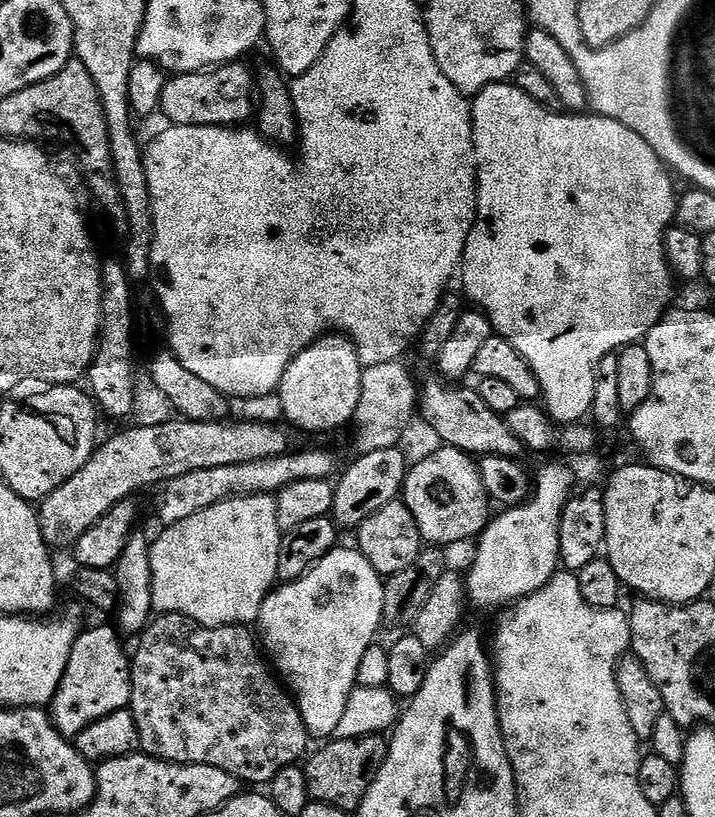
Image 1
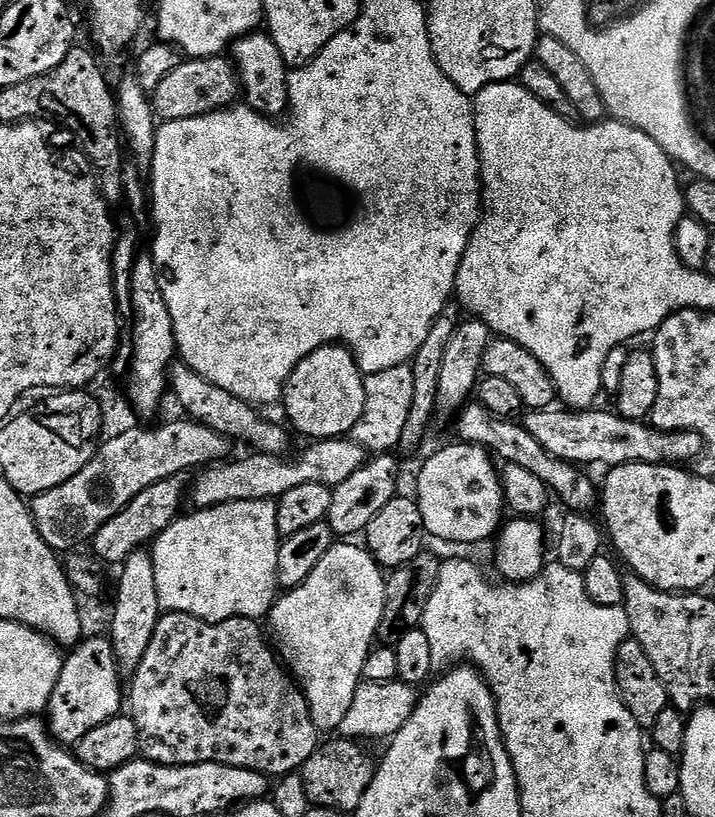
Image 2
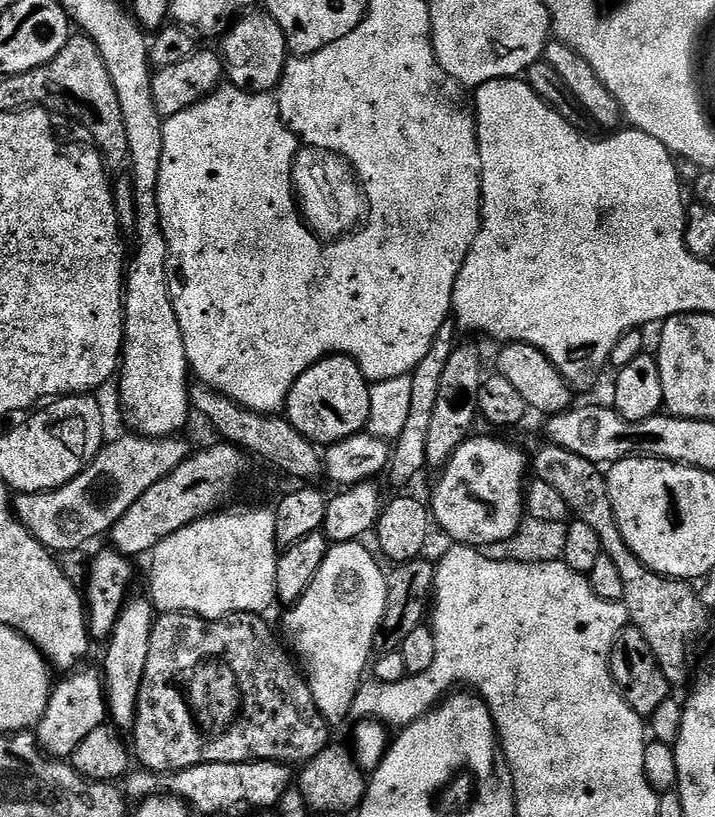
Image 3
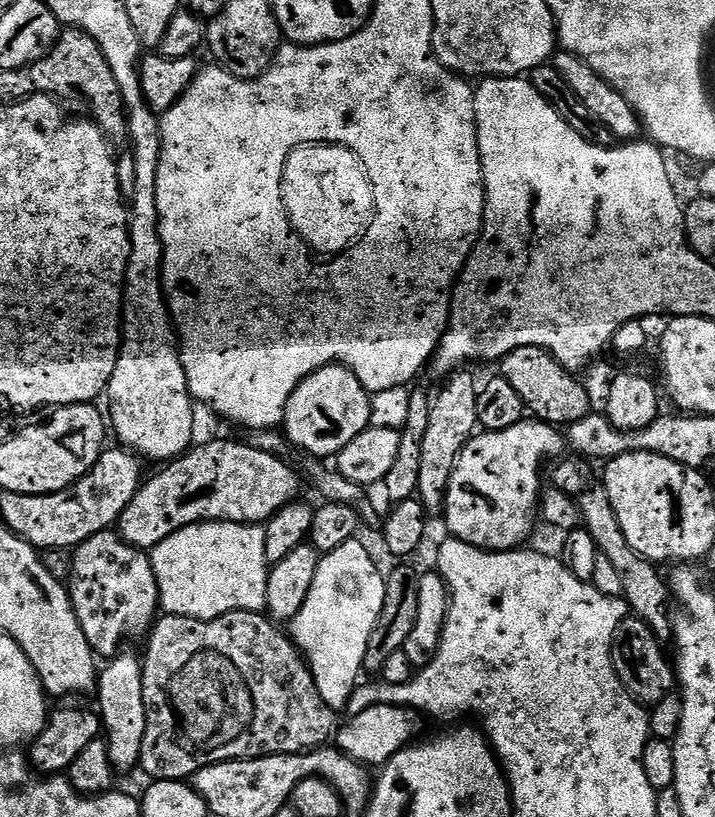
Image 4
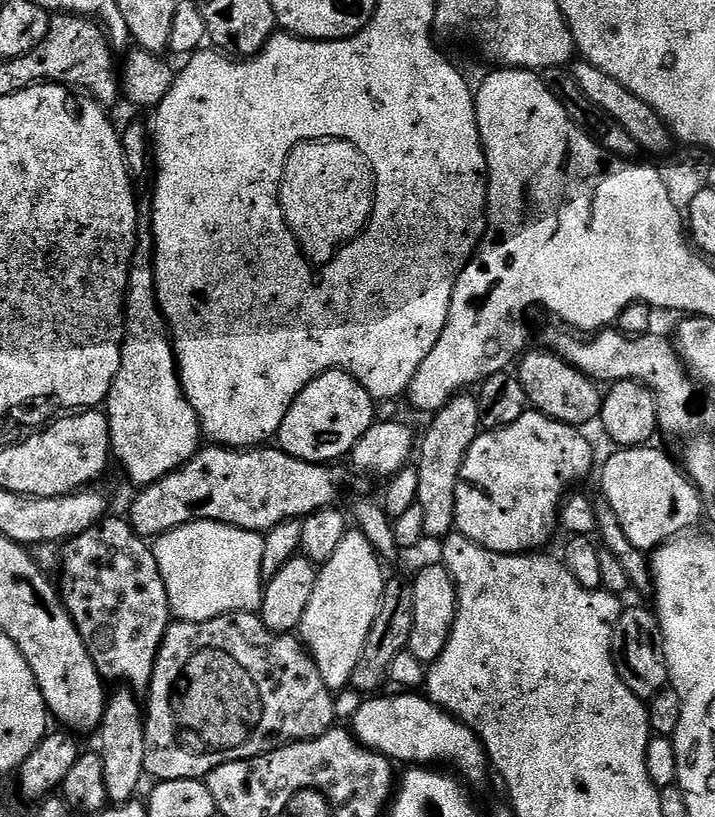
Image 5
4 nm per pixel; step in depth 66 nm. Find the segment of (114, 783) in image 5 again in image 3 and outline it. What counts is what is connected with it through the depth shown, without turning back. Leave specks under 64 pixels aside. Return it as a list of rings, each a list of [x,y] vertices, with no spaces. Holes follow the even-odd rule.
[[[144,594],[135,596],[124,601],[124,608],[118,614],[114,630],[106,641],[108,649],[104,652],[104,668],[102,667],[108,715],[111,723],[124,734],[131,733],[136,726],[138,698],[142,690],[142,678],[146,674],[146,658],[150,658],[150,634],[154,623],[151,599]]]

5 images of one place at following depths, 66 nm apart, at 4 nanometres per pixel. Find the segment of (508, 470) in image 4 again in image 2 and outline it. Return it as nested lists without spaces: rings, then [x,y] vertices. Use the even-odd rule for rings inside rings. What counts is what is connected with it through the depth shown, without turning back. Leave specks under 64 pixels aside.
[[[455,443],[438,449],[421,466],[414,499],[422,510],[424,531],[431,539],[433,536],[448,544],[480,544],[501,531],[506,516],[500,474],[493,457],[484,448]]]

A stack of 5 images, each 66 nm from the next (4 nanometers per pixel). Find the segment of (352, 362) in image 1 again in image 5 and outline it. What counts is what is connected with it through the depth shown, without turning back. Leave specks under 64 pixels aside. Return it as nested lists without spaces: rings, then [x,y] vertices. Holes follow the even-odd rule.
[[[324,372],[298,394],[278,433],[278,446],[286,454],[311,464],[331,465],[347,457],[352,447],[377,423],[378,408],[372,393],[348,372]]]

